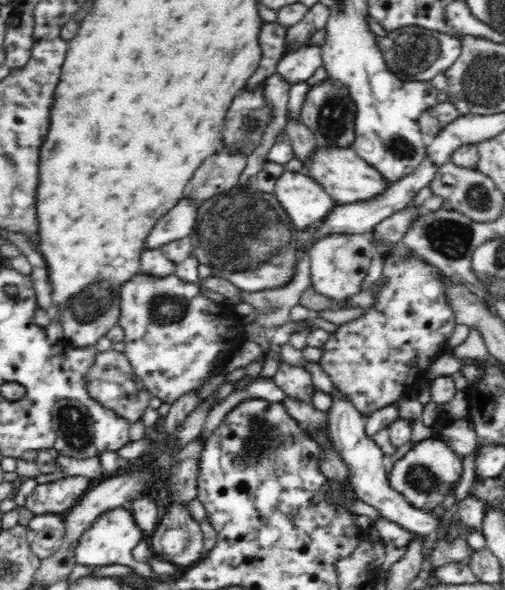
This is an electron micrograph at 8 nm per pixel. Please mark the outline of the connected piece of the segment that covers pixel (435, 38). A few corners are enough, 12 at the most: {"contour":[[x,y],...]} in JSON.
{"contour":[[418,25],[377,37],[404,82],[451,67],[459,38]]}

